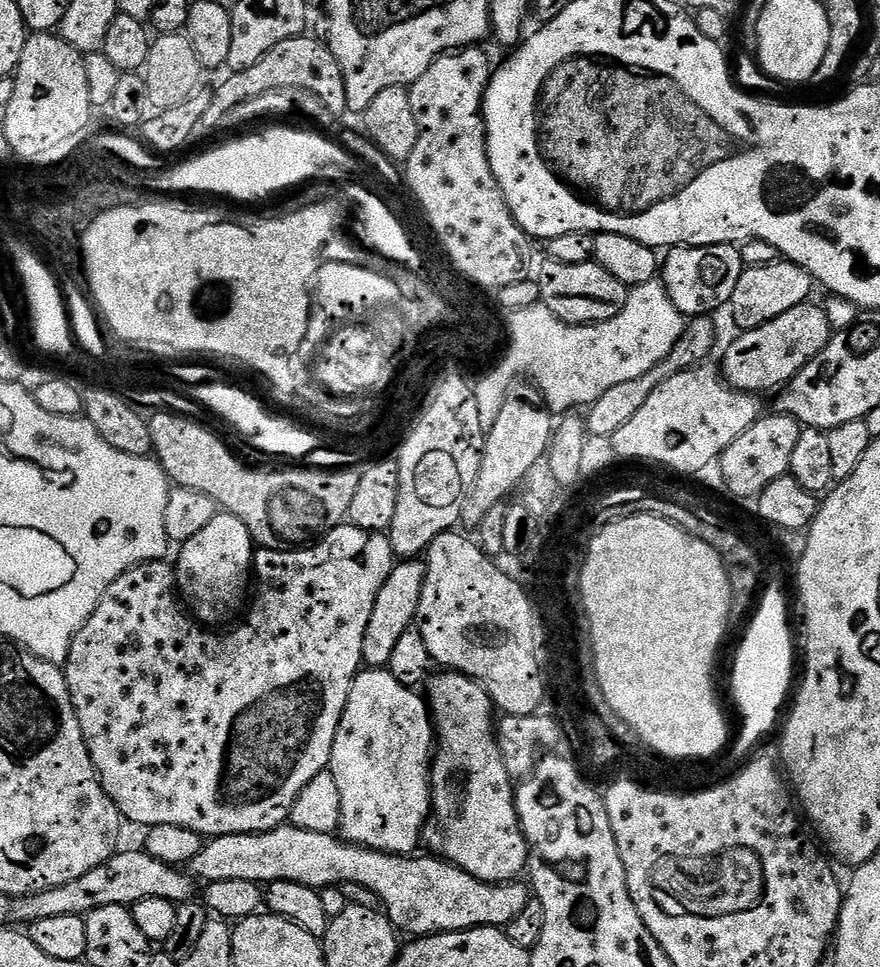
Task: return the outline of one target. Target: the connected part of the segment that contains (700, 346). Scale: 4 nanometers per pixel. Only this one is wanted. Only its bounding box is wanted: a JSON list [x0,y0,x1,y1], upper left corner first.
[586,315,716,437]

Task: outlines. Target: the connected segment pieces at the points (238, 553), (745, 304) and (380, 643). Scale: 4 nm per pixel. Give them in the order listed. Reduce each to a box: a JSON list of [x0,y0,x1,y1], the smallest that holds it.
[[174,511,254,626],[726,259,814,332],[362,558,425,668]]

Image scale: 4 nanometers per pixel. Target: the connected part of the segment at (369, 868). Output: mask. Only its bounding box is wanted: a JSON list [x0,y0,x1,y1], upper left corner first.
[187,826,530,938]

